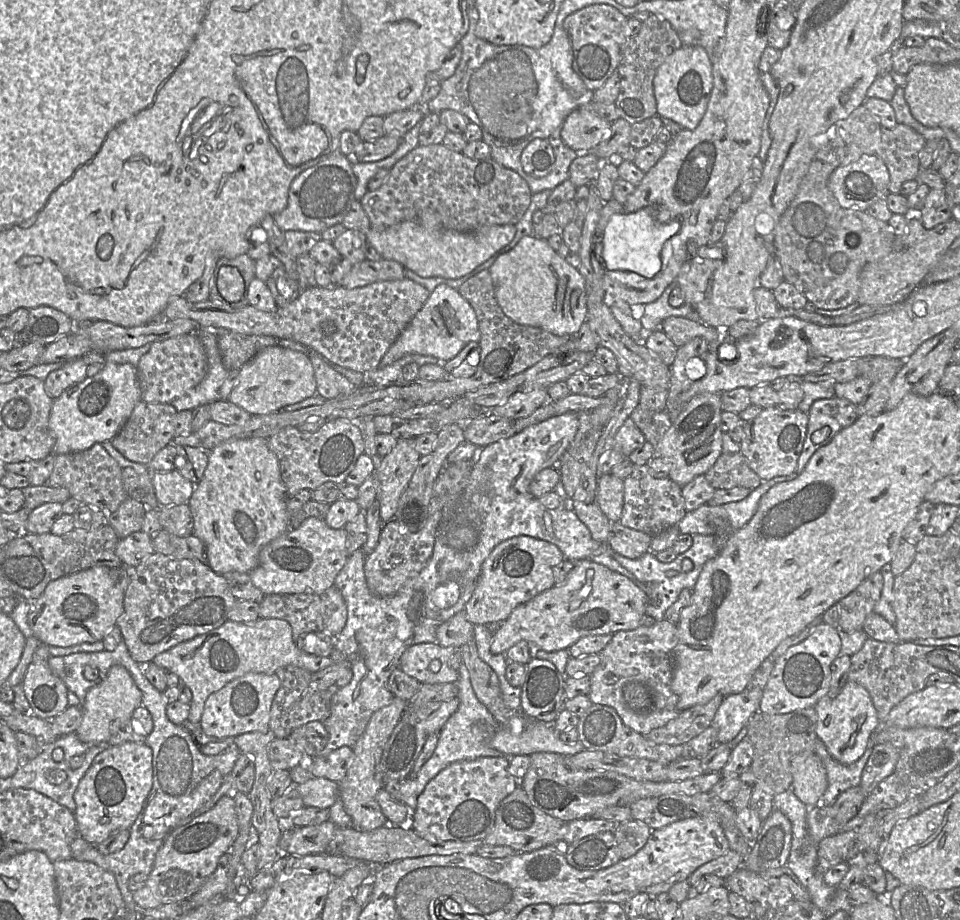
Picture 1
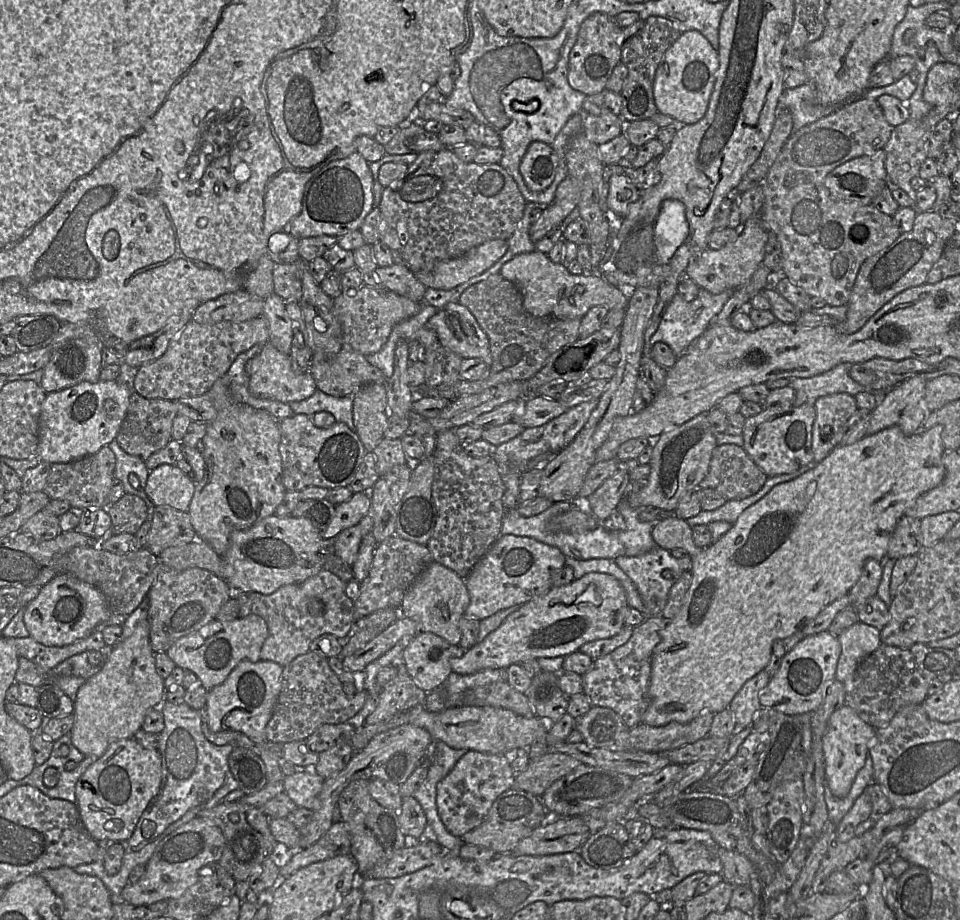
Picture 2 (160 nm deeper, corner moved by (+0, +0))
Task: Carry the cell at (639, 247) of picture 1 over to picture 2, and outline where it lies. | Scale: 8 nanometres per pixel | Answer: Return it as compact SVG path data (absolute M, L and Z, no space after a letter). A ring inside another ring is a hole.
M677 199L664 200L653 226L654 260L668 263L688 235L685 205Z

